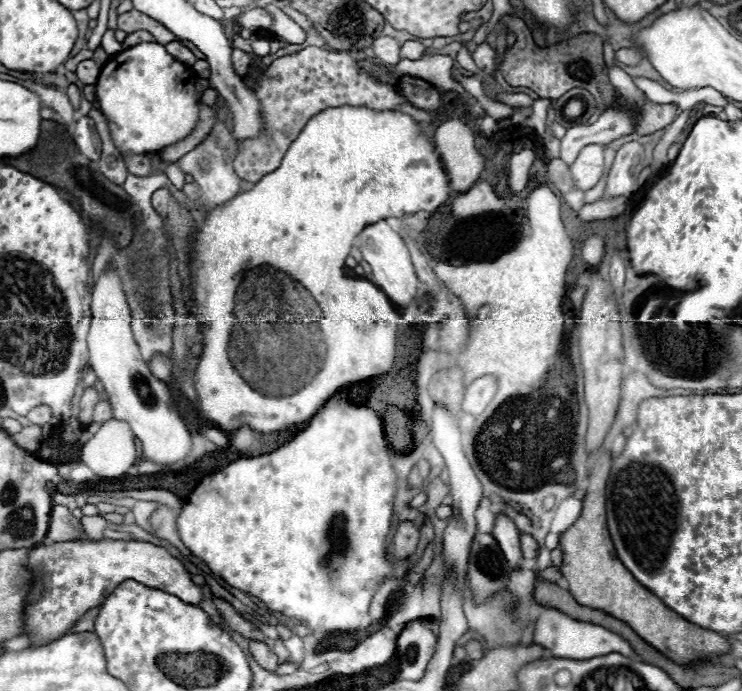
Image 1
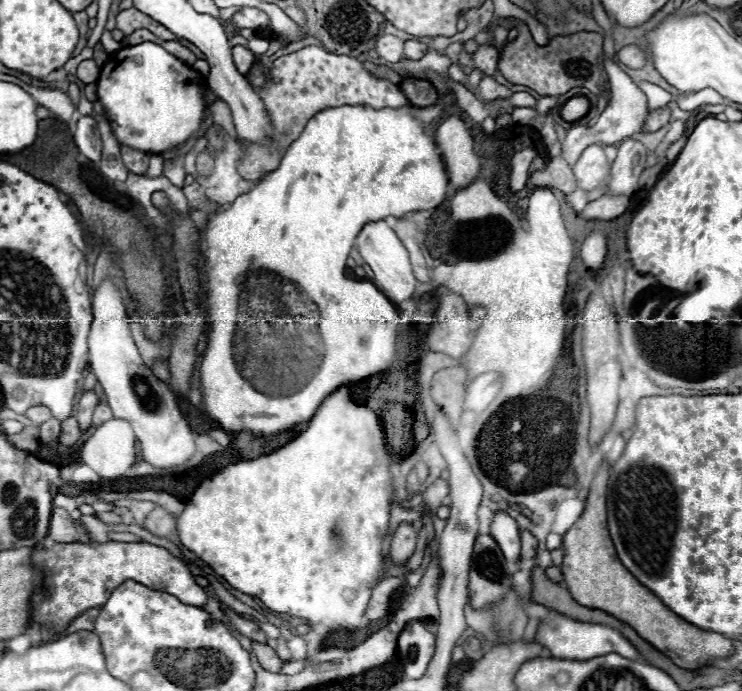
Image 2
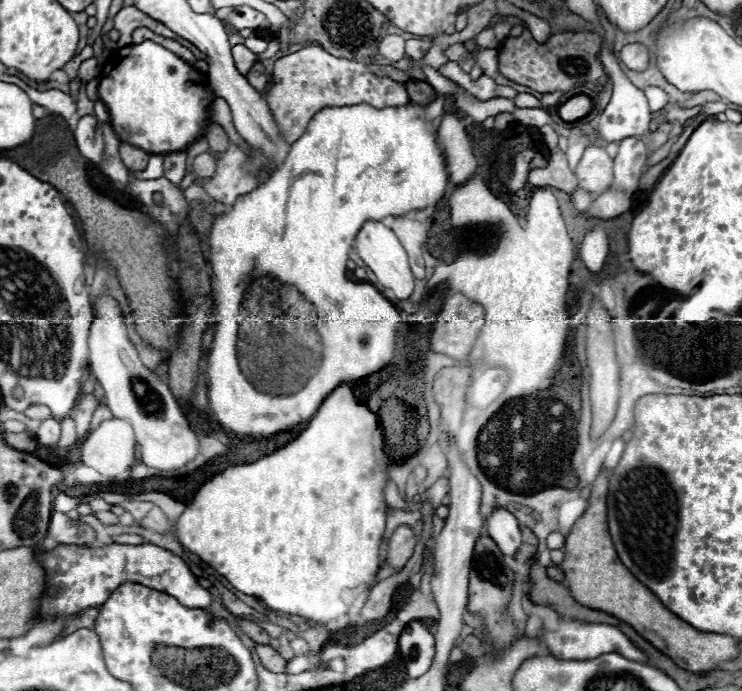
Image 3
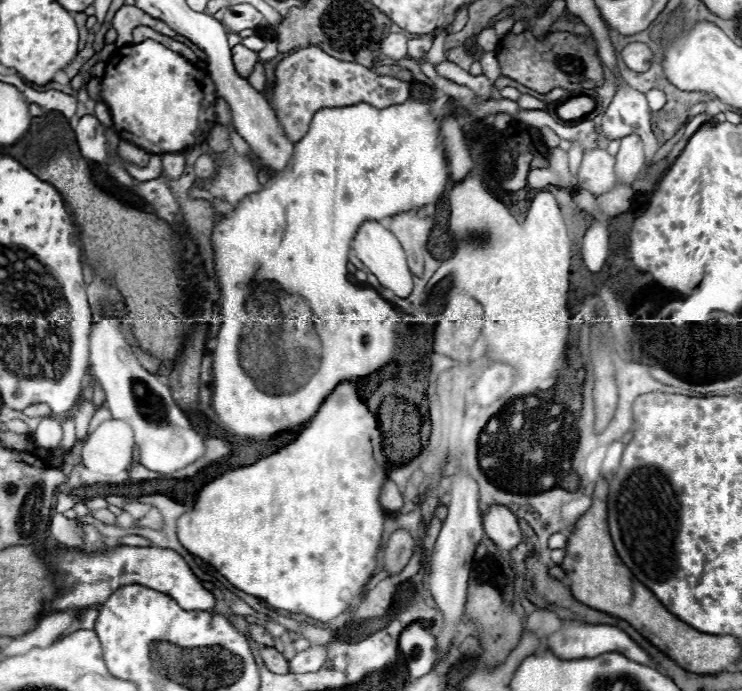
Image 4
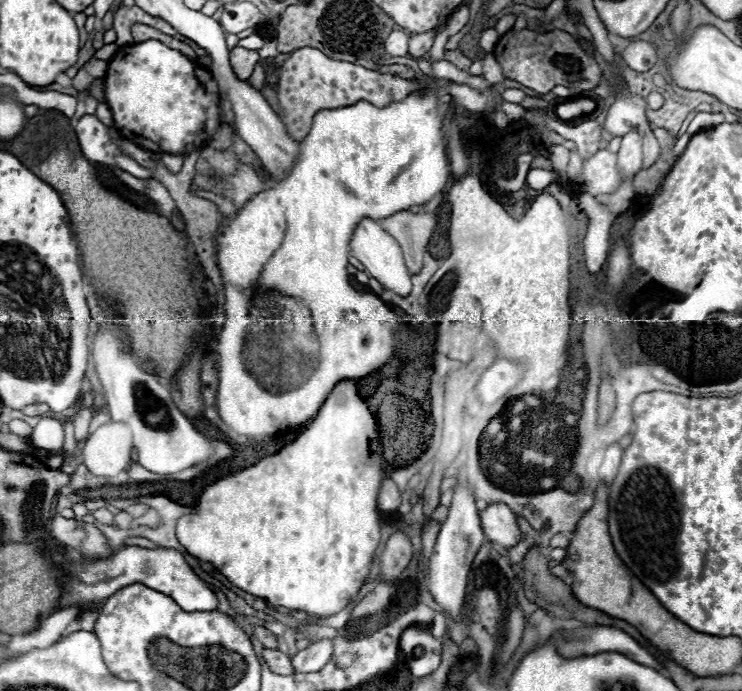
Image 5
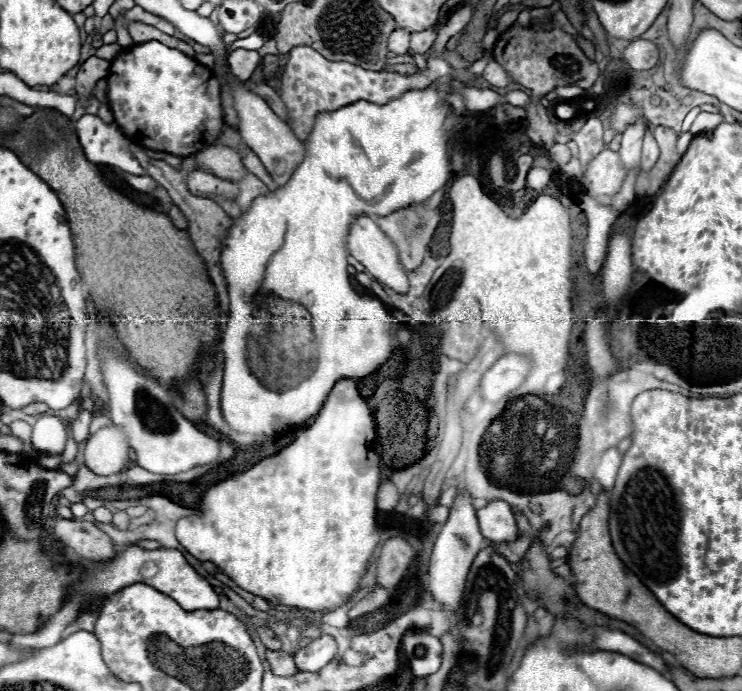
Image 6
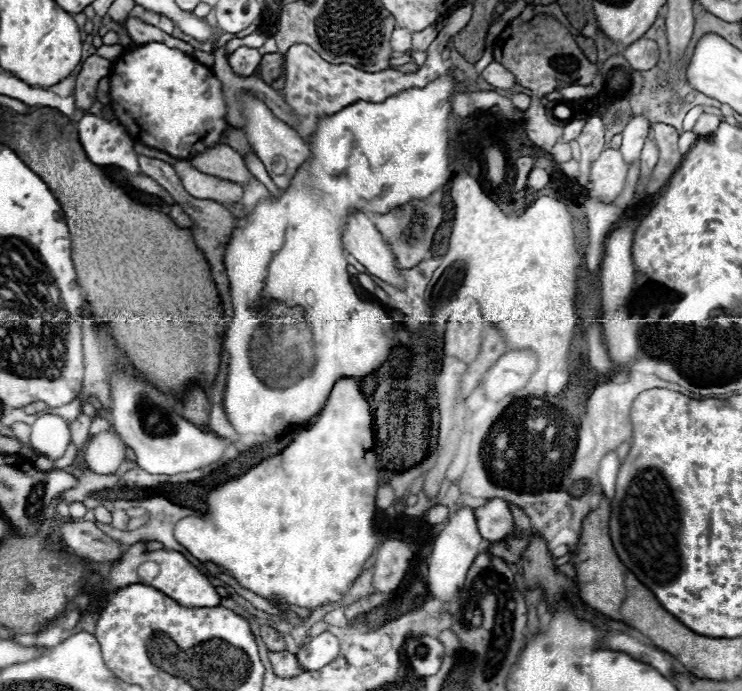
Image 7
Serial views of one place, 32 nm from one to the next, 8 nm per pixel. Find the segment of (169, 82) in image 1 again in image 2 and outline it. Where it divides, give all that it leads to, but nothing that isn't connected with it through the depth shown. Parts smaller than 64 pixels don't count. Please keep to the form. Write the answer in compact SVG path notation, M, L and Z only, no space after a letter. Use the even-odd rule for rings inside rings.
M142 42L110 54L98 78L98 100L120 148L158 154L188 140L200 126L206 106L206 88L200 88L200 82L202 76L194 68L154 42Z

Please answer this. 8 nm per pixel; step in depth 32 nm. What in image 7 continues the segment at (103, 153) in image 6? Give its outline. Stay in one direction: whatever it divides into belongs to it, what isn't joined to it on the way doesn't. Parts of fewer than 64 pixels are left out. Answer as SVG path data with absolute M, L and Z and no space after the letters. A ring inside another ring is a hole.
M84 114L76 124L86 156L100 166L118 166L130 174L140 174L138 158L132 150L132 138L118 120L106 122L100 116Z

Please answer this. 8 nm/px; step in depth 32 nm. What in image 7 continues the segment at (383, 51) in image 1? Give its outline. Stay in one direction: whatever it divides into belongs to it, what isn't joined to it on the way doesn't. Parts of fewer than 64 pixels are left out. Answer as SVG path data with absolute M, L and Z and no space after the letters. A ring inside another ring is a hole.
M396 28L392 32L392 38L390 38L390 46L394 52L408 52L410 50L410 32L406 28Z

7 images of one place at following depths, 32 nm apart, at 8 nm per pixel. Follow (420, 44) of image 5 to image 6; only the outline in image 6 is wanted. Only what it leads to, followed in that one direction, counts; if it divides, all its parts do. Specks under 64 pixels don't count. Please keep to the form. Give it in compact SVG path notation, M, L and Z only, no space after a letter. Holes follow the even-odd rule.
M438 26L424 32L414 32L410 38L410 54L426 54L434 44L436 34L438 34Z

